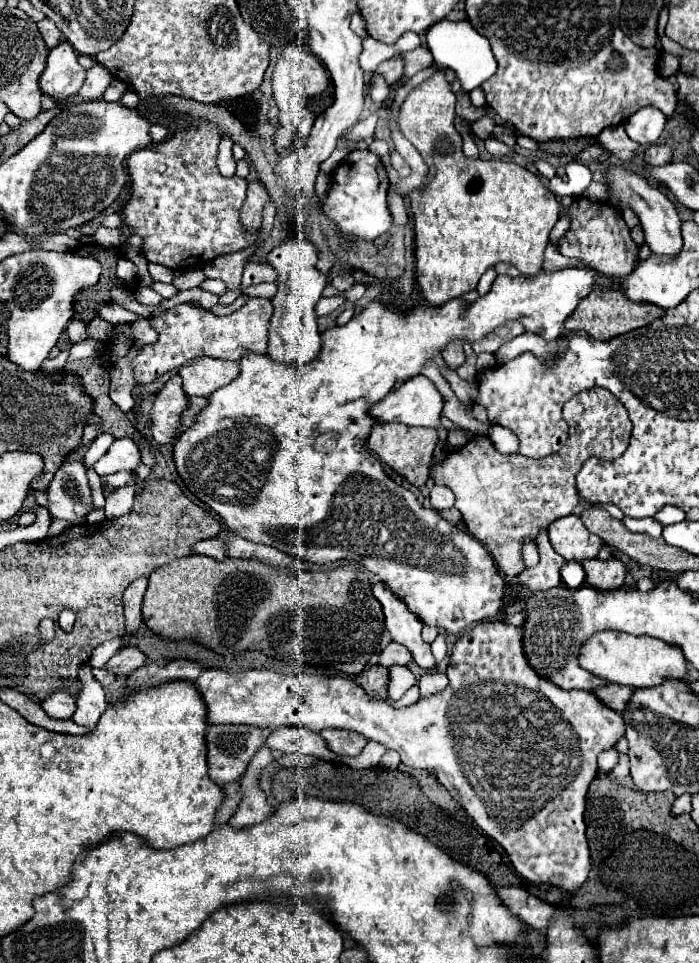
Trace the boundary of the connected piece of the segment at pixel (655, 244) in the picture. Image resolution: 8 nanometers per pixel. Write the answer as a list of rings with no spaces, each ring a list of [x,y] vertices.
[[[610,166],[606,170],[606,176],[608,176],[608,184],[612,188],[612,194],[610,194],[610,202],[612,204],[618,204],[620,208],[624,206],[630,206],[638,218],[640,218],[640,224],[644,228],[644,236],[646,236],[646,244],[650,246],[650,250],[654,254],[660,254],[660,256],[676,256],[680,254],[680,248],[682,248],[682,234],[680,234],[680,218],[678,218],[678,210],[676,206],[656,188],[652,188],[648,184],[646,178],[638,176],[636,172],[624,168],[624,166]]]

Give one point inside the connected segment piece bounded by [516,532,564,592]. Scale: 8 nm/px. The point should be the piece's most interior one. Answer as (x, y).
(546, 575)

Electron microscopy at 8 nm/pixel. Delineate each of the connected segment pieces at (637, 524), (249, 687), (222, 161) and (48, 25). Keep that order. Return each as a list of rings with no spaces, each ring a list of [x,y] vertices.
[[[624,518],[624,524],[630,532],[640,532],[640,534],[648,534],[652,538],[662,536],[662,524],[654,518],[642,518],[642,520],[634,520],[634,518]]]
[[[480,622],[476,624],[470,632],[462,634],[452,650],[450,656],[450,666],[446,668],[448,674],[448,686],[442,692],[430,694],[410,706],[402,706],[402,708],[394,708],[390,702],[386,700],[372,700],[364,688],[344,676],[322,676],[322,674],[280,674],[276,670],[268,670],[268,668],[250,668],[250,670],[242,670],[242,672],[234,672],[228,674],[224,670],[216,670],[216,668],[204,668],[202,674],[198,676],[198,680],[194,680],[194,684],[198,686],[206,706],[208,706],[208,722],[212,724],[250,724],[250,726],[258,726],[258,728],[278,728],[278,726],[302,726],[302,728],[310,728],[314,732],[320,732],[324,728],[338,728],[338,730],[350,730],[350,732],[358,732],[368,740],[376,740],[380,744],[384,744],[388,750],[396,750],[402,758],[402,762],[406,766],[412,768],[424,768],[430,770],[434,776],[438,776],[440,784],[462,804],[462,808],[468,812],[468,816],[472,816],[472,820],[488,834],[492,836],[498,844],[502,844],[502,848],[508,852],[508,858],[512,862],[512,866],[516,868],[516,872],[520,876],[524,876],[530,882],[546,882],[546,884],[554,884],[566,892],[576,892],[588,872],[590,872],[590,850],[588,850],[588,838],[586,838],[586,824],[584,824],[584,812],[586,812],[586,794],[588,794],[588,786],[590,782],[596,778],[598,774],[598,754],[604,750],[610,750],[622,736],[624,736],[624,718],[620,718],[620,712],[612,712],[608,710],[608,706],[604,706],[604,702],[600,702],[596,698],[594,692],[584,692],[584,690],[562,690],[558,686],[554,686],[552,682],[546,682],[544,678],[540,678],[526,662],[524,652],[522,652],[522,630],[516,626],[508,626],[502,622]]]
[[[222,138],[220,142],[220,154],[218,154],[218,168],[220,168],[220,174],[224,176],[232,176],[236,172],[236,160],[232,156],[232,138]]]
[[[48,18],[40,20],[38,22],[38,30],[40,30],[40,34],[42,34],[42,38],[44,38],[44,42],[46,42],[48,48],[54,48],[60,42],[62,34],[60,34],[60,30],[56,28],[56,24],[52,20],[48,20]]]

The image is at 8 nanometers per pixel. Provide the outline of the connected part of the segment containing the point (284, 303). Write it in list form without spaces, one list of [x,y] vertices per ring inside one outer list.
[[[292,232],[268,254],[268,264],[278,272],[278,292],[272,300],[274,314],[268,334],[268,354],[278,362],[308,364],[320,352],[320,332],[316,304],[326,286],[326,274],[316,268],[318,250],[308,238],[298,238]]]

